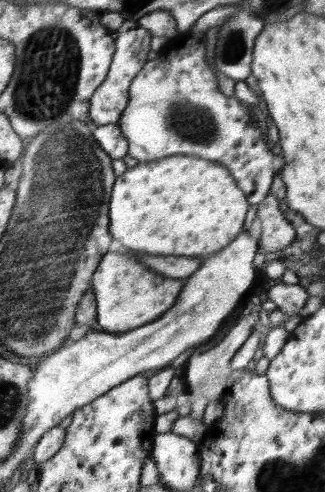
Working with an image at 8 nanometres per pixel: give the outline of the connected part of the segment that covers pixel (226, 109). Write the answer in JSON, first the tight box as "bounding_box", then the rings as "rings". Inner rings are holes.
{"bounding_box":[117,30,278,205],"rings":[[[191,30],[173,32],[158,53],[158,57],[147,61],[131,82],[127,107],[117,123],[128,141],[128,154],[140,162],[184,154],[222,163],[232,174],[236,174],[236,182],[244,186],[242,190],[251,203],[258,205],[270,192],[272,178],[276,176],[274,160],[278,160],[278,156],[266,148],[260,124],[252,122],[253,118],[250,118],[248,108],[240,104],[241,100],[236,95],[228,97],[220,92],[214,76],[217,68],[210,66],[206,60],[205,34],[194,34]]]}

